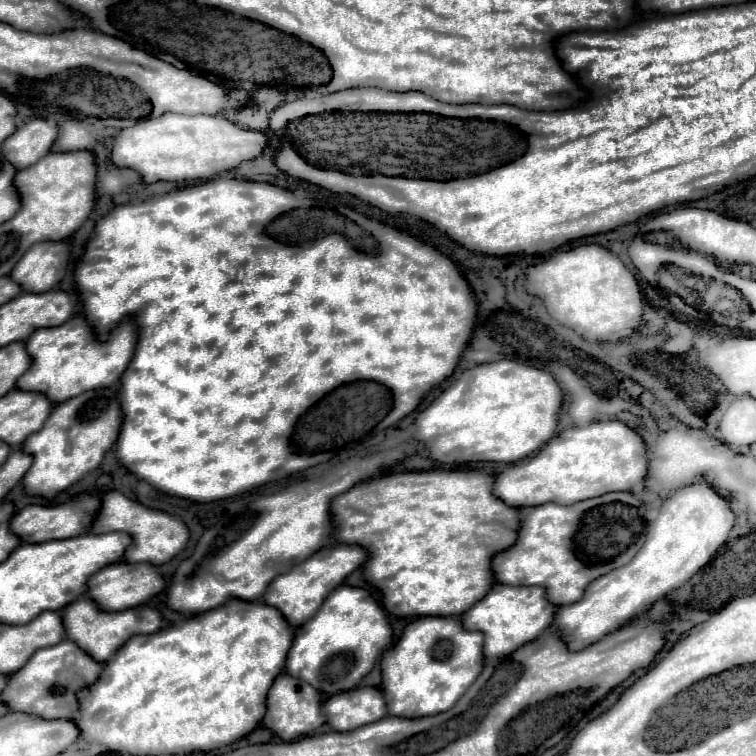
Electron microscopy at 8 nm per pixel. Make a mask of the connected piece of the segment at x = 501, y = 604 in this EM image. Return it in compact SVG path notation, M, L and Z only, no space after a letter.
M495 583L483 599L479 599L469 611L461 615L461 621L463 629L483 633L483 657L495 659L507 657L507 653L513 653L519 645L533 641L545 629L549 629L555 609L557 607L547 601L545 589L541 587L511 587Z

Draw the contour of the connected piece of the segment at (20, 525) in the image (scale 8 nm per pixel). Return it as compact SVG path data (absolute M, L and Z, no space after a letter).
M87 493L87 495L75 497L57 507L29 505L11 519L11 533L15 533L19 537L19 541L23 541L23 543L43 543L43 541L53 541L53 539L77 537L87 531L91 519L95 517L95 513L99 509L99 503L101 503L101 499L97 493Z

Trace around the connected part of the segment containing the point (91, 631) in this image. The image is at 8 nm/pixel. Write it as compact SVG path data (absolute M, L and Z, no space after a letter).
M81 597L79 601L73 601L71 605L67 605L67 609L61 611L61 619L63 619L65 637L75 645L79 645L79 649L83 649L87 655L91 655L99 663L105 663L107 657L113 657L119 645L123 645L123 641L127 641L129 637L139 633L151 635L159 631L163 625L161 613L151 607L135 607L119 613L105 613L105 611L99 611L95 603L87 597Z

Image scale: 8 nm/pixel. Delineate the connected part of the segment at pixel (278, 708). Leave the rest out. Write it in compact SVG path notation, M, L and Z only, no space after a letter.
M281 673L269 693L267 693L267 711L265 717L261 719L261 725L271 729L273 733L277 733L277 737L281 741L295 741L301 735L313 733L315 729L319 729L325 723L325 717L321 715L321 695L317 689L313 689L311 685L307 685L305 681L293 679L285 673Z

